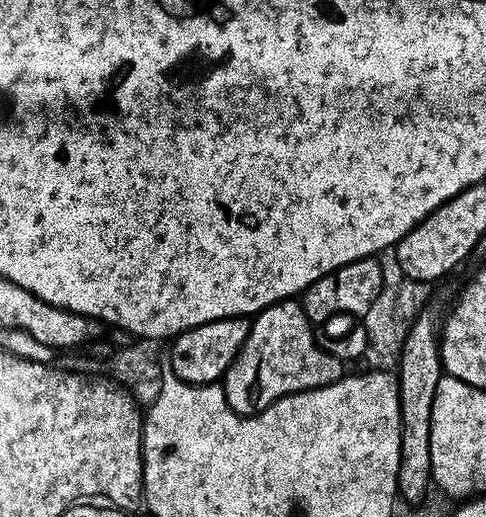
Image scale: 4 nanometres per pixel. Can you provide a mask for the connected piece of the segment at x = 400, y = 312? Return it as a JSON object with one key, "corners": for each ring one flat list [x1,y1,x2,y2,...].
{"corners":[[394,246,383,248,376,254,378,265,382,273,382,289,378,292,372,306,369,307,361,318,361,324,365,327,367,347,363,352,362,360,370,370,374,372,394,372,401,361,401,353,404,342,410,331,410,327,416,320,421,310,426,308,431,289,430,282,413,280,401,268,397,260]]}

